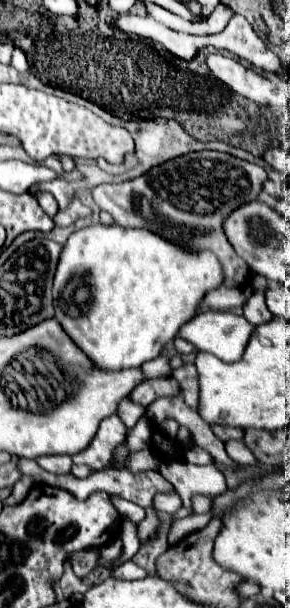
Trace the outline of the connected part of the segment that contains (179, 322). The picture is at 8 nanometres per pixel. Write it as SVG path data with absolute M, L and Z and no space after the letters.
M117 224L111 226L89 226L73 232L63 246L59 256L53 292L61 296L65 284L75 276L83 276L89 272L91 298L87 310L81 316L71 316L63 310L55 312L55 318L61 322L65 332L73 338L73 342L95 362L99 370L123 370L123 368L139 368L143 362L157 358L163 348L177 336L179 328L191 320L197 312L199 302L209 290L215 290L223 284L223 266L219 264L213 252L183 252L183 248L175 248L169 240L155 236L145 228L123 228Z

